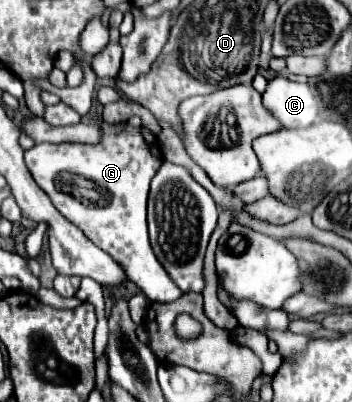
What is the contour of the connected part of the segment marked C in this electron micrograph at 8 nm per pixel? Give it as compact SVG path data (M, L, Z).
M280 75L268 81L262 103L270 113L274 113L284 129L304 129L322 121L316 95L310 91L310 87Z

